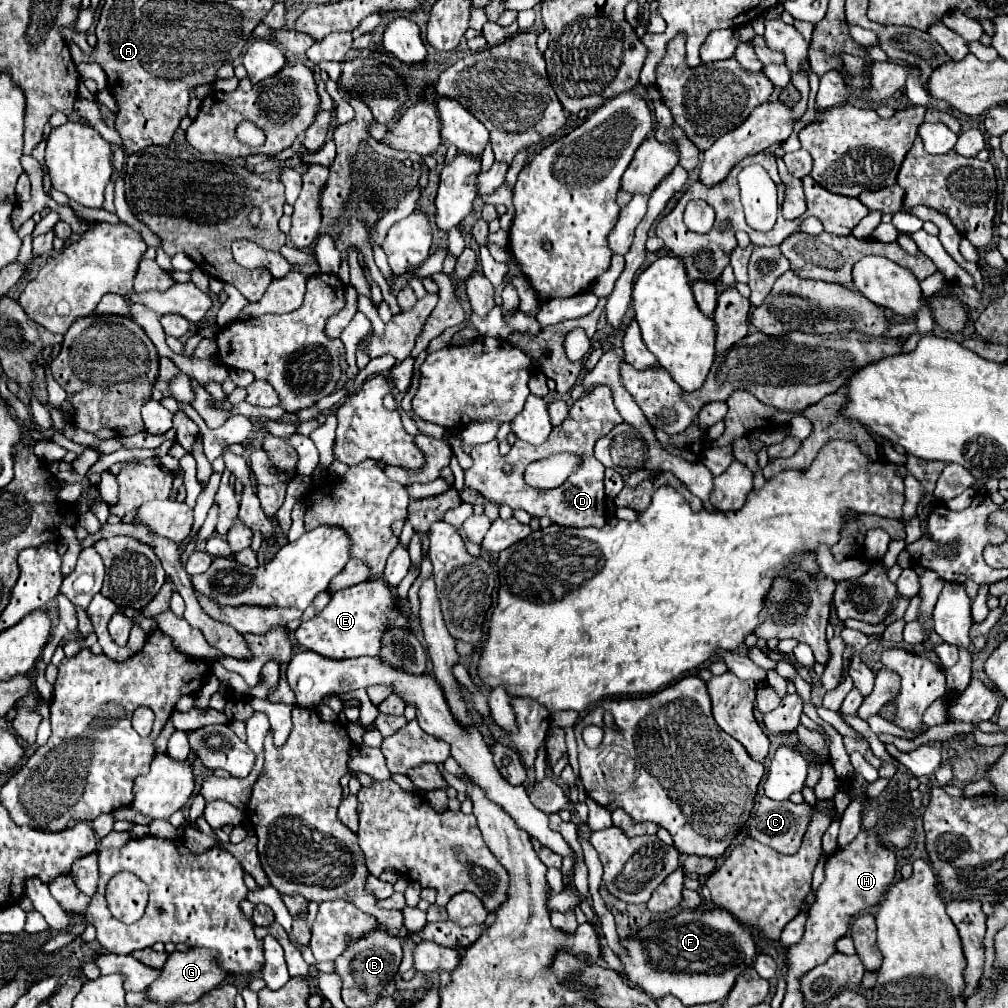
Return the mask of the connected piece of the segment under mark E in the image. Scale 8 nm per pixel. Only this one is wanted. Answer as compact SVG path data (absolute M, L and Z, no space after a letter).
M366 580L336 592L322 612L318 612L312 620L300 624L294 636L300 646L328 658L378 656L380 636L390 626L408 628L408 618L400 612L396 596L384 580Z

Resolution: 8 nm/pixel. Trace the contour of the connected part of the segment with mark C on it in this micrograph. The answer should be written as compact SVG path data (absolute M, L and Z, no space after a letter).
M762 796L758 810L750 818L750 836L782 854L794 854L806 832L812 806L776 802Z

